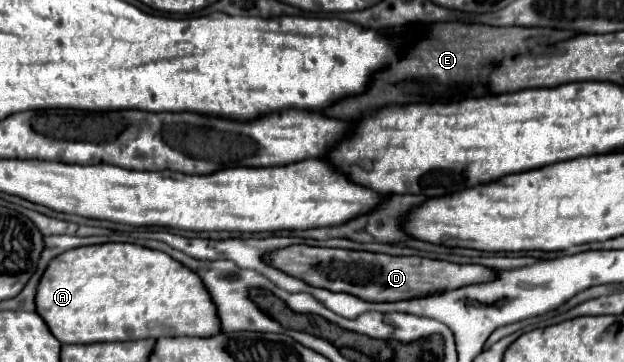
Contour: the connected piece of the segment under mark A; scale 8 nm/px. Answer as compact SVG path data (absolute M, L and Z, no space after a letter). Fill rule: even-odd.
M104 243L104 245L88 245L88 247L78 247L78 249L68 249L62 255L54 257L54 261L48 263L44 275L40 277L40 283L36 287L36 313L44 317L44 323L48 325L50 333L54 333L54 337L60 343L96 343L96 341L132 341L132 339L160 339L160 337L182 337L182 335L190 335L190 337L210 337L220 333L220 321L216 317L216 307L212 303L210 297L206 297L206 289L202 285L202 281L194 275L194 271L190 271L188 267L182 267L178 261L170 259L166 253L162 251L154 251L154 249L146 249L140 245L132 245L132 243Z

